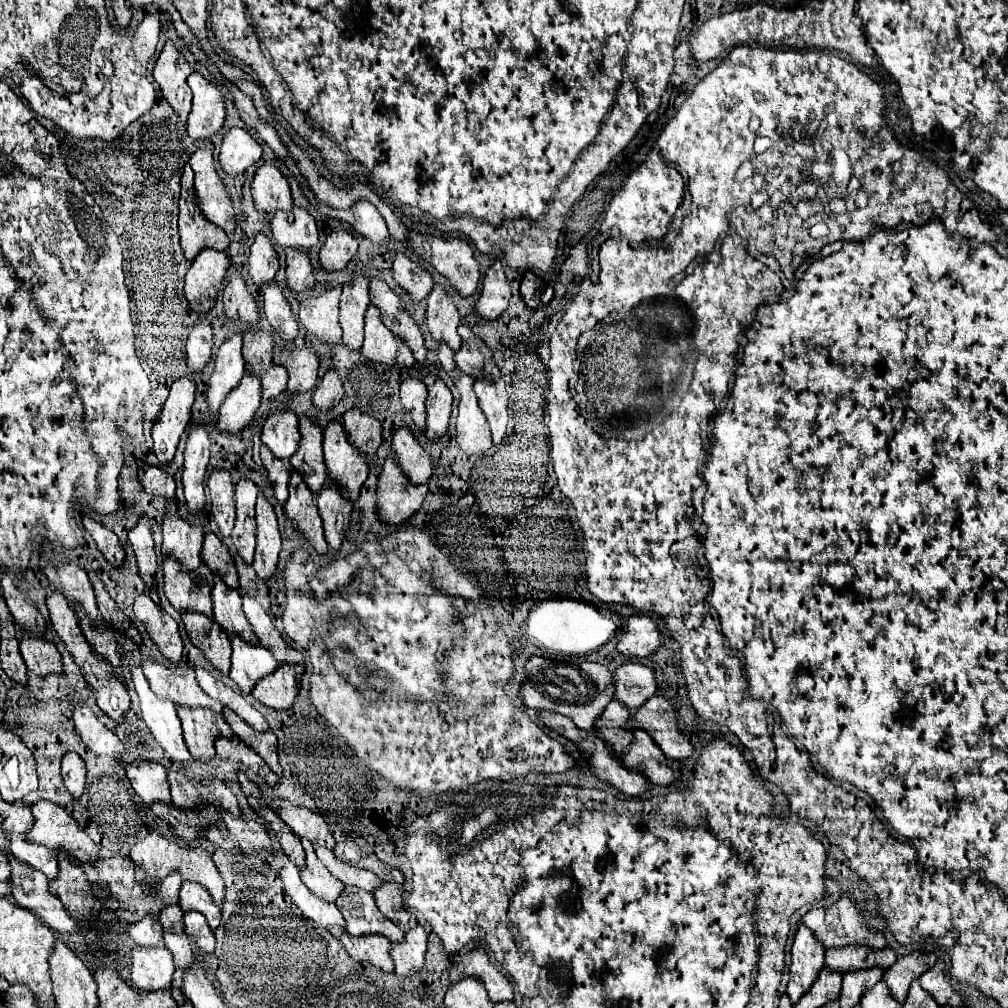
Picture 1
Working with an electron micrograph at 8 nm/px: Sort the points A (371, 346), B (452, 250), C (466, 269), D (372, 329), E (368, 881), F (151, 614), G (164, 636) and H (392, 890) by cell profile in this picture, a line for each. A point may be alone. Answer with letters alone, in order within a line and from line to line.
A D
B C
E
F G
H

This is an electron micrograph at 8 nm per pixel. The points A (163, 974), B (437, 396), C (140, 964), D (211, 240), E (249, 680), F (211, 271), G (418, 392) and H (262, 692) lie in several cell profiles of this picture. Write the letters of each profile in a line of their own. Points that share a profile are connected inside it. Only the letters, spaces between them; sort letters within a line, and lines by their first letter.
A C
B
D
E
F
G
H

